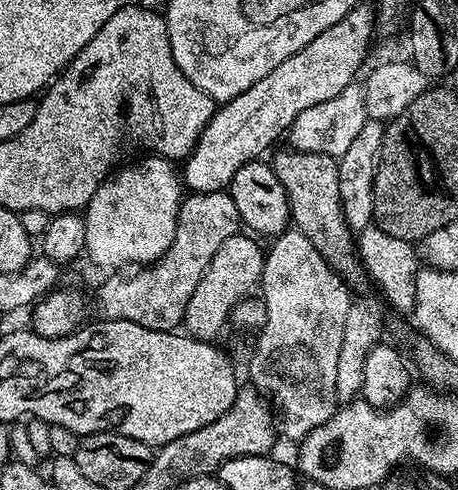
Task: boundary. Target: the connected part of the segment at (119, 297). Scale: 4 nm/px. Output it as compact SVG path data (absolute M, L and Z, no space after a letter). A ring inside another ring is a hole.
M228 190L186 194L177 214L177 232L164 255L148 264L147 269L113 273L110 279L103 280L97 291L97 307L95 303L98 316L135 321L135 325L156 331L180 328L185 322L191 293L195 293L195 285L199 285L207 265L211 265L211 257L215 257L227 237L238 234L241 226L239 209L235 209L235 201L231 201Z

